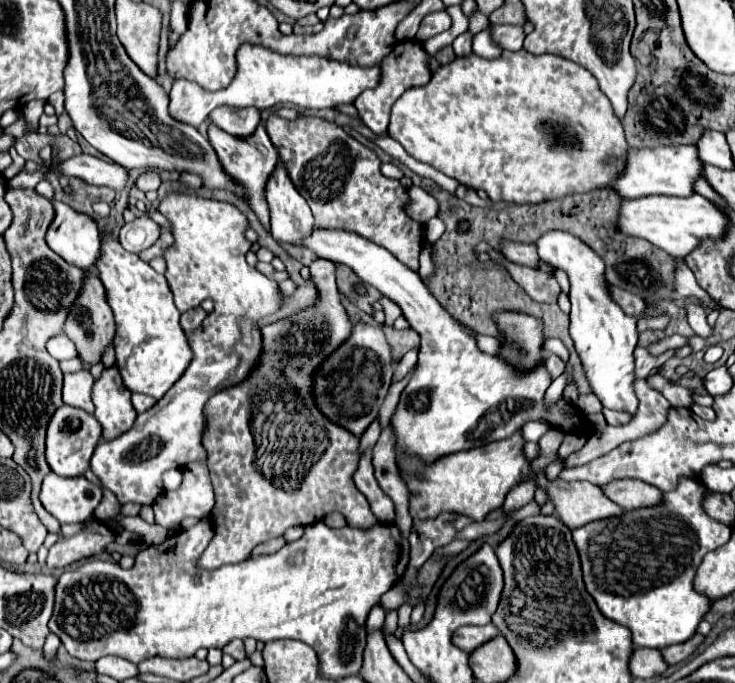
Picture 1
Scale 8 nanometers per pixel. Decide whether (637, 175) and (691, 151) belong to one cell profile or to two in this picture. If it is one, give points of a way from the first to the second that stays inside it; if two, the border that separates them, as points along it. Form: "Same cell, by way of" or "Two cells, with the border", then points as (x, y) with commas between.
Same cell, by way of (667, 173)

